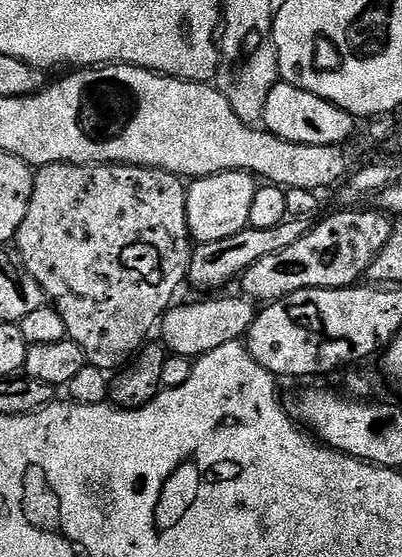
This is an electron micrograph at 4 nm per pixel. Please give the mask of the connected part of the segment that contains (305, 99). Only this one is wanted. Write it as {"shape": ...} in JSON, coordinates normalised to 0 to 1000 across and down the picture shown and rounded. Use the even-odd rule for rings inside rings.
{"shape":[[[692,145],[682,160],[672,160],[672,174],[662,178],[654,226],[679,242],[701,246],[724,257],[751,260],[791,260],[794,264],[833,264],[868,255],[876,233],[888,215],[876,205],[851,197],[841,189],[826,187],[801,174],[741,160],[719,149]]]}

